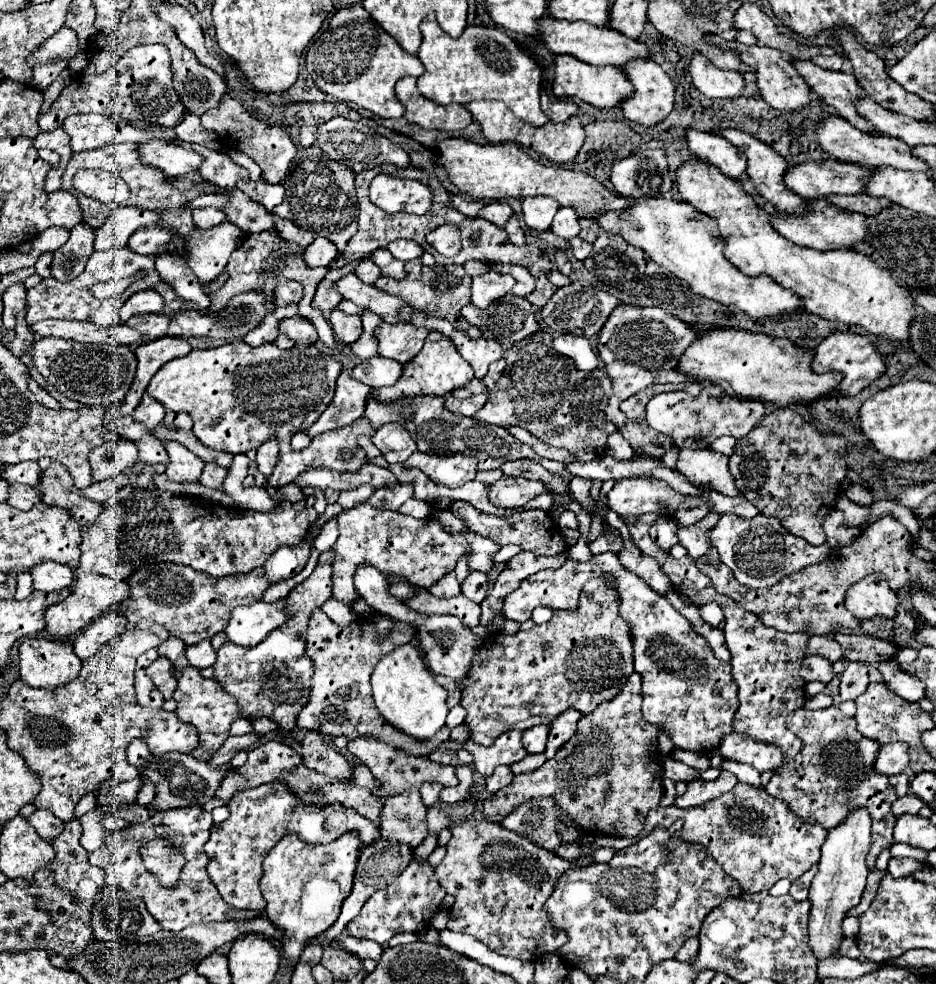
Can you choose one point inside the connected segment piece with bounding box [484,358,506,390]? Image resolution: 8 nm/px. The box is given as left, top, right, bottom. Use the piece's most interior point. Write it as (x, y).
(495, 371)

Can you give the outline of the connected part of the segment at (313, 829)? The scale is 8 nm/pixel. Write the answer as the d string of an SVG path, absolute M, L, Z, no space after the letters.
M266 784L248 792L238 792L228 802L230 816L218 826L212 826L210 838L204 844L208 856L208 876L218 888L220 896L238 910L264 910L264 898L260 894L262 862L266 854L282 840L282 836L294 832L306 844L330 844L348 832L358 832L364 844L372 844L380 838L378 828L364 820L350 808L308 808L288 792L282 784Z

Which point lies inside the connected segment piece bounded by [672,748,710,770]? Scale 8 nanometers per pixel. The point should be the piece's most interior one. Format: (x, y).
(692, 759)

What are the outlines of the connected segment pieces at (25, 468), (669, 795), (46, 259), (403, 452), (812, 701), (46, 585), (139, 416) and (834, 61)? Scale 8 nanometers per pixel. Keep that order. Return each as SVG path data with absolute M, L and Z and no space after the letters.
M22 462L22 464L16 464L16 466L6 466L2 470L2 478L8 482L8 484L24 484L24 486L30 486L34 488L40 480L40 466L36 462Z
M665 778L662 785L664 787L664 800L660 802L660 806L672 806L674 798L676 798L676 784L673 780Z
M44 254L38 262L36 262L36 274L40 276L40 278L46 278L46 276L52 276L52 254Z
M400 424L380 426L376 430L376 434L372 436L372 442L390 464L404 462L410 454L416 452L416 444L414 444L410 432Z
M820 692L820 694L816 694L816 696L810 696L810 698L806 698L806 702L804 702L804 708L806 708L806 710L828 708L828 706L832 706L832 698L830 698L828 694L824 694L824 692Z
M44 562L40 566L36 566L32 572L34 578L34 588L42 590L42 592L54 592L54 590L62 590L72 586L74 582L74 570L66 564L58 564L58 562Z
M144 394L140 406L134 410L132 418L140 424L144 424L148 430L154 430L164 420L164 406L156 400L152 400L148 394Z
M834 54L834 56L816 56L812 62L818 64L820 68L826 68L826 70L840 70L842 68L842 56L840 54Z

